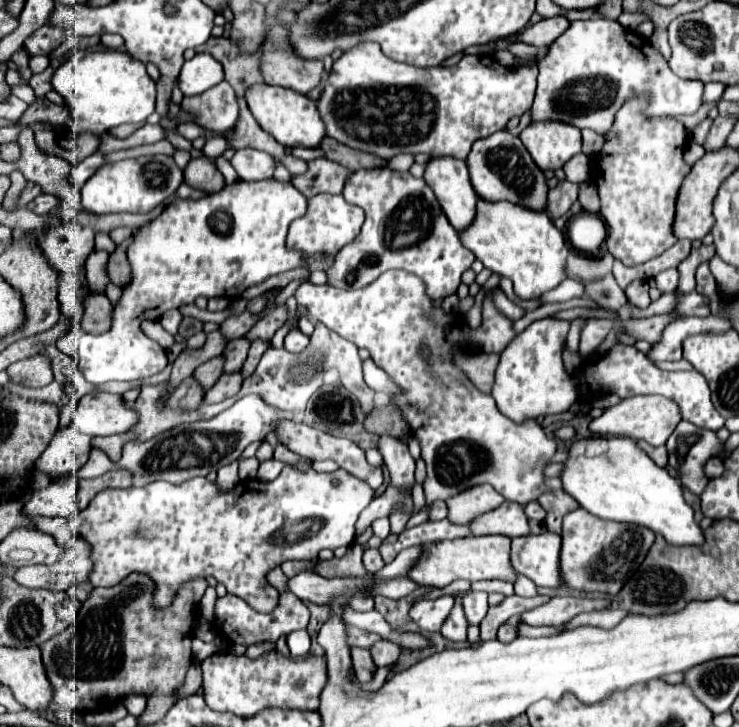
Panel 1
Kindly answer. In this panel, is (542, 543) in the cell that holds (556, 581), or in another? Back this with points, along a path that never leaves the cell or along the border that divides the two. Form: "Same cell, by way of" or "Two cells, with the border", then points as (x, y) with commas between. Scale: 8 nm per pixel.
Same cell, by way of (550, 559)

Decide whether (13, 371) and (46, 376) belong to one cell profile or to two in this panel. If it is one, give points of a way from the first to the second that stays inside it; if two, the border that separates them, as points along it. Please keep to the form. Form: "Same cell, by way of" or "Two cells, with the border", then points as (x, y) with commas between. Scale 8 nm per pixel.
Same cell, by way of (30, 369)

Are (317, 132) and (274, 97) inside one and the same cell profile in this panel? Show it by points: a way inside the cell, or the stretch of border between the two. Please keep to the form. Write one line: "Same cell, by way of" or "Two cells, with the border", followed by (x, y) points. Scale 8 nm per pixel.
Same cell, by way of (294, 119)

